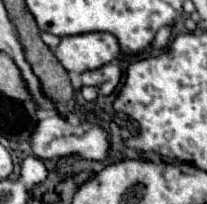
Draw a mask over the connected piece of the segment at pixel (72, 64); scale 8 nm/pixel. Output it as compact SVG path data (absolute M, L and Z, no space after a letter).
M82 33L62 37L54 55L66 71L92 71L120 55L120 45L110 33Z

